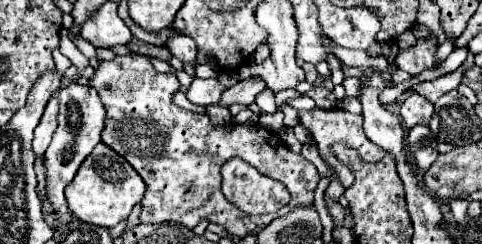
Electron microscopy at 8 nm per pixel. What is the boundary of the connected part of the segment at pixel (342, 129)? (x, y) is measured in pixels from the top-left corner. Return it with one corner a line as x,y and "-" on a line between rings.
312,109
312,111
300,111
298,115
300,115
300,123
312,133
312,139
316,141
320,157
324,161
328,161
336,169
336,173
338,173
338,177
340,177
340,181
342,181
344,187
350,187
354,183
354,171
350,167
346,167
344,163
340,163
338,157
332,153
332,145
334,143
344,143
346,147
356,149
358,155
362,157
362,161
366,161
366,163
376,163
376,161
380,161
386,155
386,151
382,151
382,147
378,147
378,145
372,143
364,134
362,115
352,115
352,113
346,113
342,109
330,109
330,111

